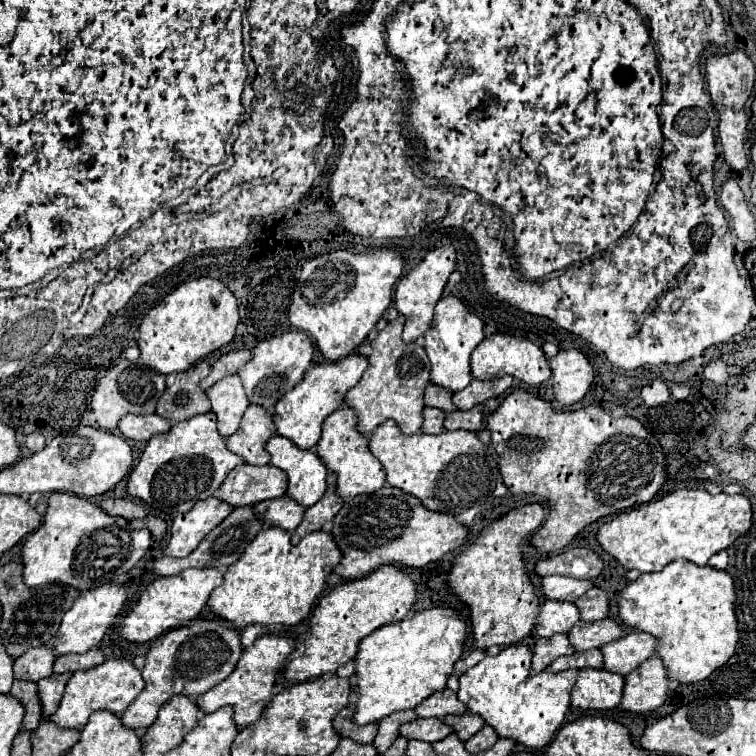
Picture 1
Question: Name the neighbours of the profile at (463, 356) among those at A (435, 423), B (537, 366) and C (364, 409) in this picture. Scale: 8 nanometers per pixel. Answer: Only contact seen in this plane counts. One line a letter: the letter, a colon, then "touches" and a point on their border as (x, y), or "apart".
A: apart
B: touches (471, 354)
C: touches (428, 363)

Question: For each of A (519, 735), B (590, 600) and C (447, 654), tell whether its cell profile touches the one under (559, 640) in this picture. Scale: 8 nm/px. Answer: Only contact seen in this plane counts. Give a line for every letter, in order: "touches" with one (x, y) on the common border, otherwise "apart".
A: touches (530, 665)
B: apart
C: apart

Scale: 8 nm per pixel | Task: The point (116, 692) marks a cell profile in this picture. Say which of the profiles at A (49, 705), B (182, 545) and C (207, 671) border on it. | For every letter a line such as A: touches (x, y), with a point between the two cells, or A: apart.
A: touches (61, 697)
B: apart
C: touches (137, 694)

